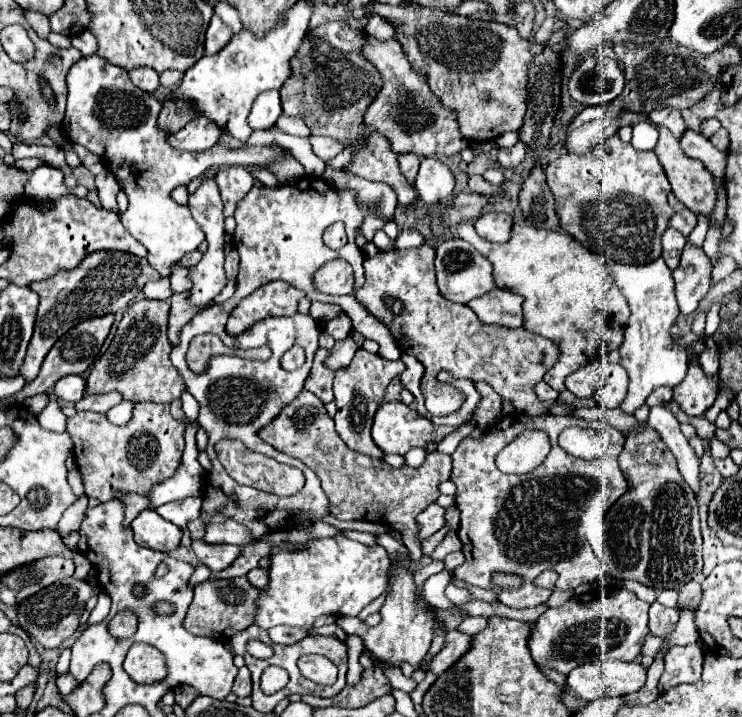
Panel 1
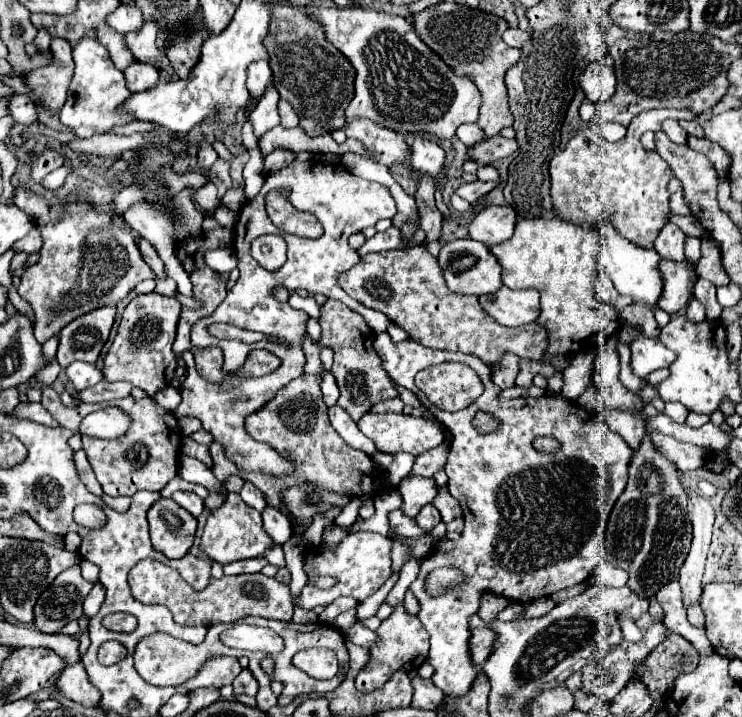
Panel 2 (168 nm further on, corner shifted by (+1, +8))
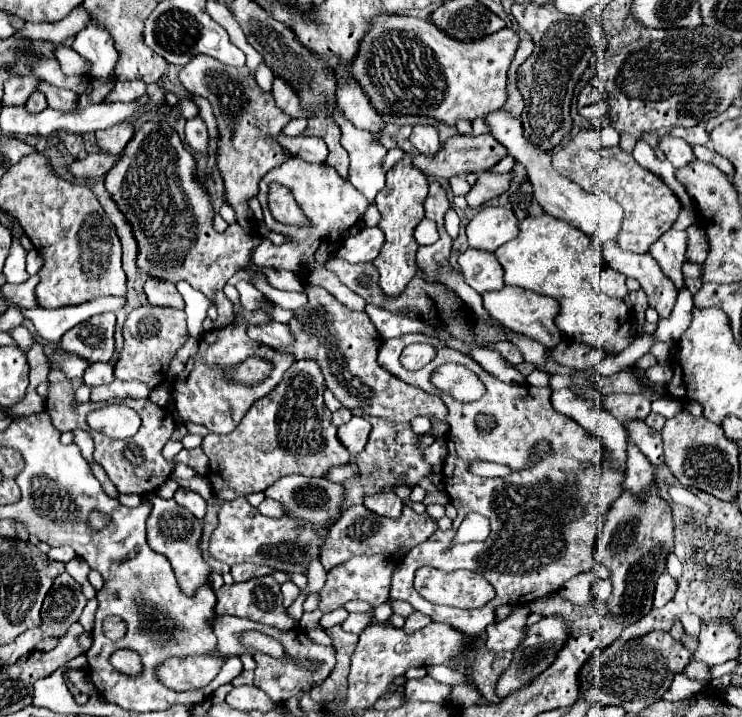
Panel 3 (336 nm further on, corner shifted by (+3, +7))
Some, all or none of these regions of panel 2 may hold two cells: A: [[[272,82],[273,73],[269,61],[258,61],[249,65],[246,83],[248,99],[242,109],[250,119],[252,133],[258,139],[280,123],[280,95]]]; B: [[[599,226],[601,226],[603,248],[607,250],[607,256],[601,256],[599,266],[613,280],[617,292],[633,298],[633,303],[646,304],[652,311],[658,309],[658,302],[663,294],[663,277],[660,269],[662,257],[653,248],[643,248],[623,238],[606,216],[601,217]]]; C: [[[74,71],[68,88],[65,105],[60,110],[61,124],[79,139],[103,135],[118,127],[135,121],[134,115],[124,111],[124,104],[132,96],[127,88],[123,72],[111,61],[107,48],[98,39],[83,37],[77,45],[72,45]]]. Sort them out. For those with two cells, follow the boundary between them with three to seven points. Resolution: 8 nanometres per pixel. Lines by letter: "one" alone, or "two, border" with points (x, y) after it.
A: two, border (271, 85), (258, 101), (249, 116)
B: one
C: one

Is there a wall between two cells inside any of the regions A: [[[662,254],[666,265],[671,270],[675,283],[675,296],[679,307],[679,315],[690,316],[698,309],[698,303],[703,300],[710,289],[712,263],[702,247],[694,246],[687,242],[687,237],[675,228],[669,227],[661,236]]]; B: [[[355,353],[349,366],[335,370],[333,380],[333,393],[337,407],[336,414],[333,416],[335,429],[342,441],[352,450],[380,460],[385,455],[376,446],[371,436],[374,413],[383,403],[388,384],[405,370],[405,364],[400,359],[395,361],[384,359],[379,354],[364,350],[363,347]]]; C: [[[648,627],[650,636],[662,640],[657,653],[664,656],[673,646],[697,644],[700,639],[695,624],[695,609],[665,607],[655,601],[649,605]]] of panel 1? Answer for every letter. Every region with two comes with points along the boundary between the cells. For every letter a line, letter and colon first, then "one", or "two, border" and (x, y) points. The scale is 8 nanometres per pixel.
A: two, border (687, 242), (680, 254), (677, 265), (672, 271)
B: one
C: two, border (679, 609), (675, 626), (662, 640)

